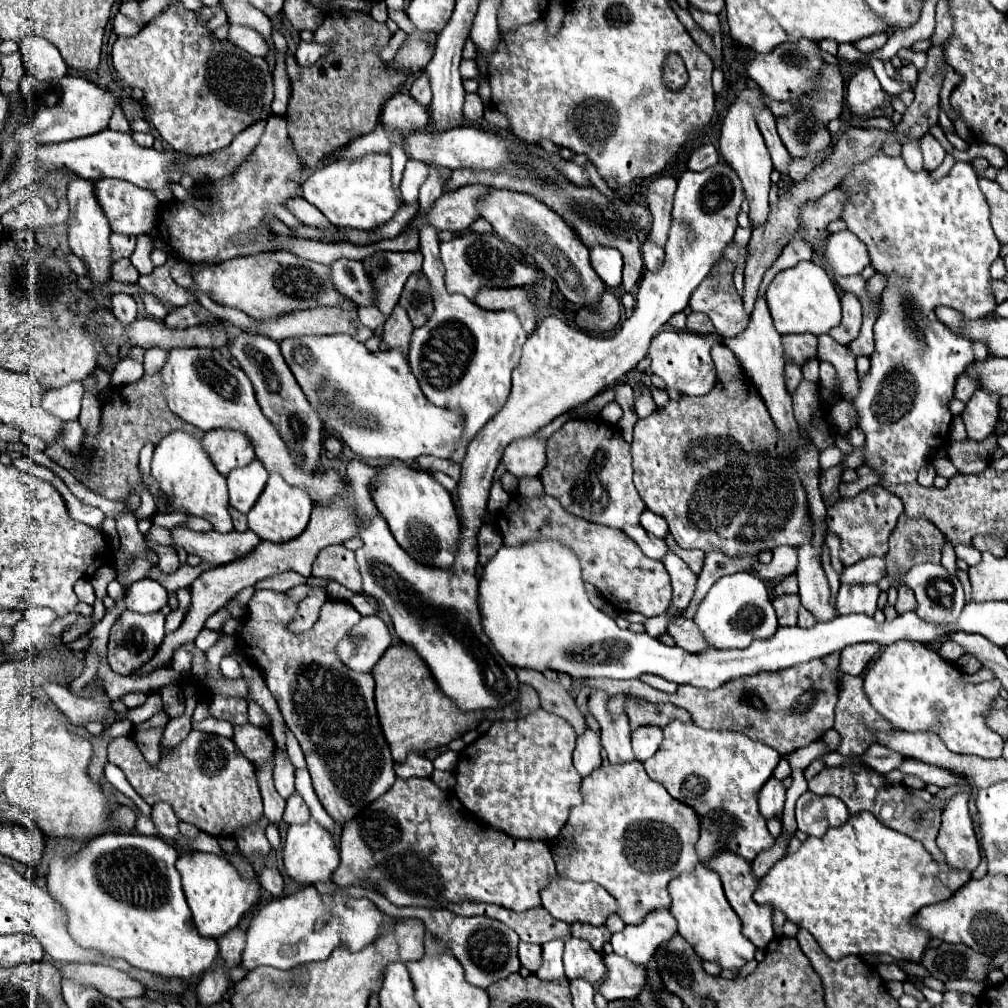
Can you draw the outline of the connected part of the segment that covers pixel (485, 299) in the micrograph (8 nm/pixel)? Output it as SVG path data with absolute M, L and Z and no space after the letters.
M524 287L482 289L476 295L474 303L488 311L500 311L500 309L514 311L520 317L520 321L528 333L532 333L536 327L538 303L536 303L536 297L530 291L526 291Z

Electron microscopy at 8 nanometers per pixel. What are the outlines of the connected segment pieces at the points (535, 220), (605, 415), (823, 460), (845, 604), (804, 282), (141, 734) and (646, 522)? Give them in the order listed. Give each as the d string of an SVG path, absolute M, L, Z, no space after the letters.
M492 189L492 193L480 201L480 213L492 223L494 231L504 241L510 241L540 261L540 265L544 265L544 271L556 281L560 293L568 301L588 309L596 309L596 305L600 305L600 299L606 293L606 285L592 269L586 245L576 237L576 233L572 233L572 229L568 229L566 221L556 211L548 209L546 203L528 193Z
M616 401L608 403L608 405L600 411L600 419L602 419L604 423L608 423L608 425L616 425L622 416L622 408L618 405L618 403L616 403Z
M832 445L820 453L820 470L825 471L834 465L838 465L842 459L844 459L844 453L836 445Z
M842 585L838 591L836 607L840 615L850 615L850 613L864 613L864 615L874 615L876 613L876 603L880 597L880 587L878 585Z
M802 261L792 269L780 271L766 291L766 303L772 315L774 327L780 335L812 333L818 336L826 334L842 319L840 299L838 299L838 291L832 279L820 265L812 261Z
M150 727L150 729L134 729L132 739L142 751L142 755L148 759L148 763L156 763L160 759L160 743L162 743L162 727Z
M646 509L646 511L642 513L642 517L640 517L640 525L642 525L648 533L652 533L652 535L656 535L656 537L660 537L660 539L664 539L666 533L668 533L666 521L664 521L660 515L656 515L656 513L648 511L648 509Z

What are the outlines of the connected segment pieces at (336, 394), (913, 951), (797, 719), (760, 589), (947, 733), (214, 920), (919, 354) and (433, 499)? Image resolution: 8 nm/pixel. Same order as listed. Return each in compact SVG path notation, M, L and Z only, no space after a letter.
M304 335L280 341L282 355L294 373L298 385L306 393L314 409L318 409L326 431L338 433L338 437L360 459L400 459L408 461L420 455L434 455L450 459L454 441L462 433L460 413L440 409L424 397L416 377L412 375L404 355L400 351L368 351L364 343L354 341L348 335Z
M862 811L858 815L850 815L844 825L828 829L824 837L808 837L796 853L784 855L760 879L760 885L754 891L754 901L758 905L770 905L772 909L782 911L788 921L810 931L830 959L888 953L896 959L918 963L930 937L928 933L914 929L910 919L924 905L944 901L952 895L952 891L948 891L936 877L936 873L944 869L948 869L948 865L936 863L918 841L888 829L870 811Z
M812 659L796 667L788 667L780 671L762 671L752 677L732 679L726 685L720 685L718 689L712 689L712 691L696 689L690 685L680 685L674 695L666 695L666 693L652 689L650 685L642 681L616 681L616 679L588 679L584 685L588 687L600 685L600 689L604 689L606 693L636 695L636 697L648 699L650 703L674 703L678 707L684 707L692 715L692 721L704 729L718 727L718 729L728 729L728 731L740 731L740 733L746 733L754 741L764 741L766 745L776 749L780 755L788 755L800 747L810 745L812 741L818 741L834 725L834 709L836 709L838 695L840 695L840 675L842 671L830 669L824 663L824 659Z
M734 573L716 581L700 603L694 621L714 649L746 649L756 639L770 639L778 629L768 587L754 573Z
M896 641L896 645L888 645L884 653L878 657L878 661L866 671L864 689L868 699L876 707L876 711L882 713L882 717L886 717L888 721L892 721L894 727L904 731L908 721L908 731L936 731L944 741L944 745L954 753L978 755L982 759L998 759L1002 757L1004 739L986 727L984 717L992 709L990 701L999 695L1002 685L998 679L984 681L978 685L972 685L972 683L964 685L960 677L962 673L956 669L956 665L946 663L936 651L928 649L926 645L920 645L914 641Z
M188 851L176 861L176 869L182 875L182 887L192 911L194 927L202 937L220 939L222 935L232 931L238 925L240 917L256 903L260 895L258 881L242 881L236 867L224 855Z
M878 151L874 153L868 161L862 161L858 163L852 173L848 173L840 185L844 187L846 195L848 195L848 201L842 209L842 221L848 225L848 231L852 231L868 249L868 257L870 257L870 263L872 267L876 269L876 273L884 275L886 277L886 287L882 291L882 313L874 325L874 341L876 341L876 349L874 353L870 355L870 373L860 379L860 395L852 401L852 405L856 407L856 413L858 413L858 427L866 433L866 465L874 467L878 473L880 473L880 483L912 483L917 480L918 469L922 465L922 461L928 461L936 449L944 447L948 443L948 433L950 433L950 423L952 423L952 413L950 413L950 407L948 403L954 399L954 385L956 385L956 379L966 371L966 367L972 365L974 361L974 351L972 351L972 345L974 341L964 337L960 331L952 331L948 325L944 325L934 309L940 307L940 305L946 305L946 307L952 307L956 311L960 311L964 315L966 321L976 321L976 319L982 319L986 315L990 315L994 309L996 309L996 301L994 301L994 293L992 293L992 277L990 277L990 265L998 259L1000 255L1000 241L996 239L994 231L992 231L992 225L990 225L990 207L988 207L988 201L984 197L984 193L980 191L978 187L978 177L972 169L970 163L954 163L954 167L950 169L950 173L942 179L934 179L930 171L910 171L902 159L902 155L898 157L890 157L886 155L884 151Z
M400 461L386 465L374 481L372 497L380 515L390 525L398 545L418 563L450 569L460 541L460 521L450 493L426 471L414 471Z

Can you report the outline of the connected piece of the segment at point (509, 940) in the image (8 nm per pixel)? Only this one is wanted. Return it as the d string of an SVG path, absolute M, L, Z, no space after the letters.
M360 886L342 888L343 892L354 898L367 897L381 911L386 911L392 917L422 919L426 925L426 931L434 935L436 941L444 949L448 949L458 963L464 967L464 977L470 985L476 985L480 989L488 989L492 983L506 979L512 973L518 973L520 961L518 961L518 935L506 927L504 923L490 919L490 917L460 917L454 915L448 909L424 909L424 907L396 907L384 899L383 895L369 891Z

